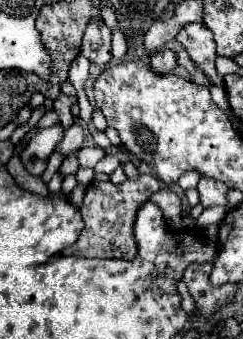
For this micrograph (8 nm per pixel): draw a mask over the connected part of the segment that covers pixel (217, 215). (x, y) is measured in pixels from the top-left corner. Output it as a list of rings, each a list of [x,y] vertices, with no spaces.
[[[209,207],[209,209],[203,209],[203,213],[197,219],[197,225],[199,227],[213,225],[213,223],[219,223],[223,217],[225,217],[225,209],[223,207]]]

